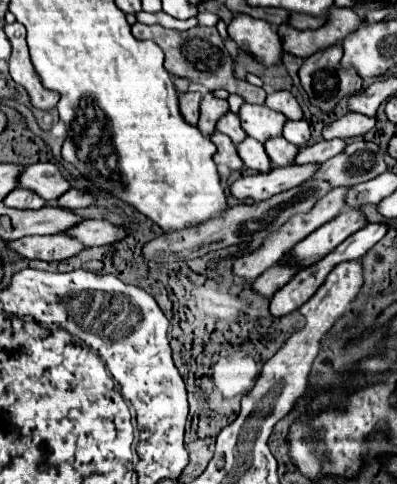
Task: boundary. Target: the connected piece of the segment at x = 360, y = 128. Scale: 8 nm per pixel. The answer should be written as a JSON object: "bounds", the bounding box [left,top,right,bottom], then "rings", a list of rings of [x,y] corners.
{"bounds":[322,112,376,140],"rings":[[[348,112],[344,116],[340,116],[338,120],[330,122],[324,130],[322,130],[322,138],[324,140],[334,140],[334,138],[356,138],[356,136],[364,136],[368,130],[372,130],[376,126],[374,118],[366,118],[362,114],[354,114]]]}

